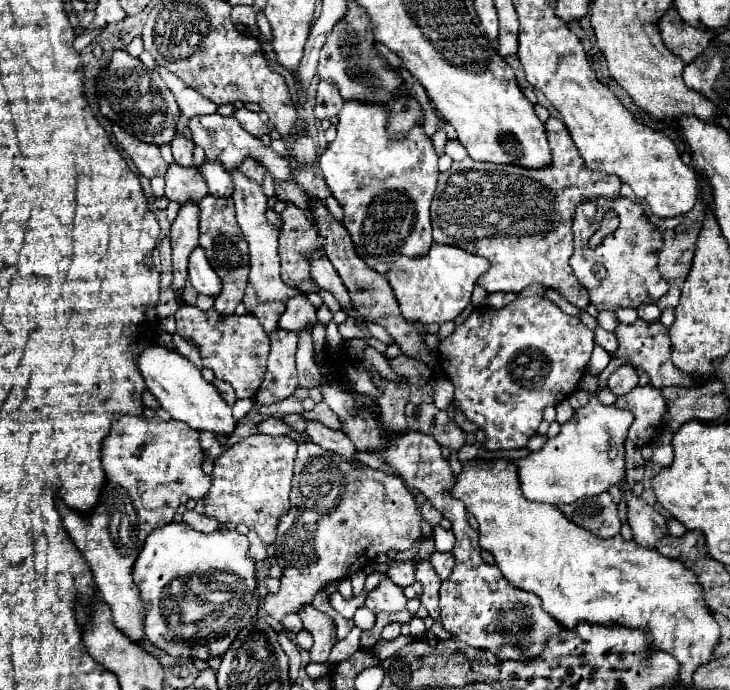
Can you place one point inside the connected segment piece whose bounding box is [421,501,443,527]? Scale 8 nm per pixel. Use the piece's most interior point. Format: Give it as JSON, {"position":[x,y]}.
{"position":[430,514]}

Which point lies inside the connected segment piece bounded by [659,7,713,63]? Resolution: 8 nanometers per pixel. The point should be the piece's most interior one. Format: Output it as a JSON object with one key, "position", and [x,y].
{"position":[686,41]}

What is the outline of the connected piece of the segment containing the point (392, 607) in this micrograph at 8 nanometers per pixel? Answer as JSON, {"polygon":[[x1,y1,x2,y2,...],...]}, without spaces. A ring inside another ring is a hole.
{"polygon":[[381,581,365,599,365,607,373,613,379,611,403,611,407,605,407,597,403,595,403,589,397,587,391,581]]}

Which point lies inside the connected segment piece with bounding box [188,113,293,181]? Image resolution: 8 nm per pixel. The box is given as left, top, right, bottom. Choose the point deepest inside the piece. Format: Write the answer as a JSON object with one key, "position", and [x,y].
{"position":[223,138]}

